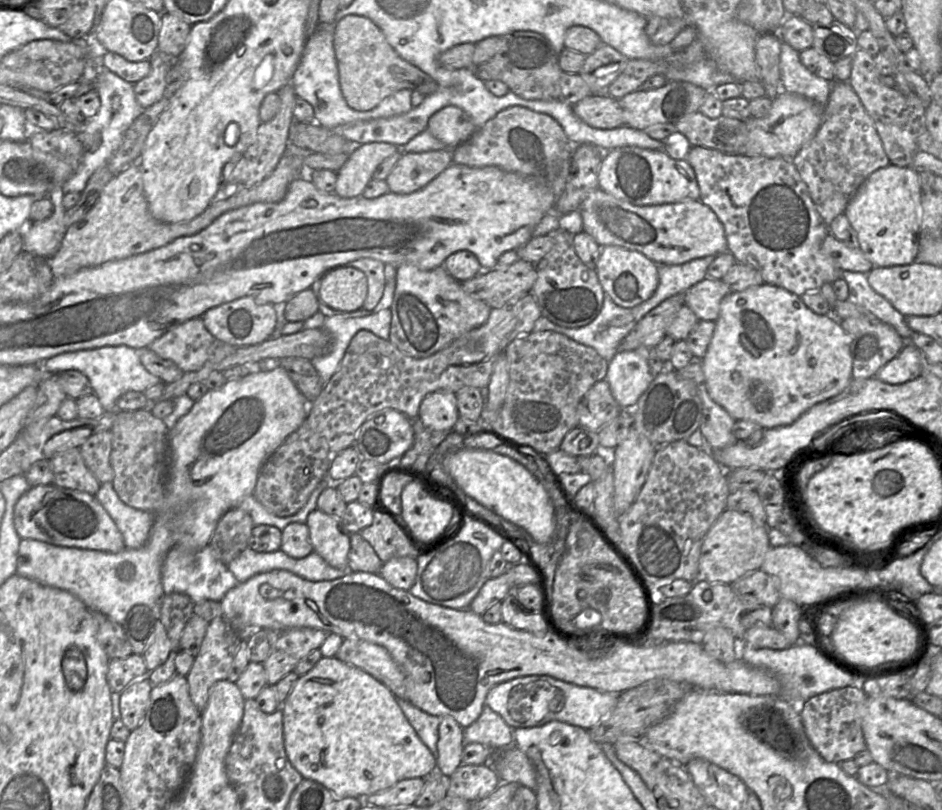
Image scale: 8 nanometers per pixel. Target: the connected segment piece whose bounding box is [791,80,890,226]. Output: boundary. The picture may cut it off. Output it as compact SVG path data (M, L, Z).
M833 81L823 119L814 136L791 158L826 225L845 208L862 183L890 160L872 118L848 81Z

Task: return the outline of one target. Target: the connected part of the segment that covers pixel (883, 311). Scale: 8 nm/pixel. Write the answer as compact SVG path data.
M843 271L841 278L848 285L848 302L866 308L879 321L892 326L905 341L910 341L913 331L908 326L906 317L898 312L887 299L872 289L867 280L867 274Z

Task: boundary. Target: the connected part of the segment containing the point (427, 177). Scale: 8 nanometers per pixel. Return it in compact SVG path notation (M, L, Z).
M452 149L402 153L385 179L389 192L410 194L430 183L452 163Z

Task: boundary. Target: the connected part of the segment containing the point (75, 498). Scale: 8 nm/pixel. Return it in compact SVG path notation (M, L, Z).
M53 483L32 486L19 498L14 509L14 525L21 539L110 553L126 548L114 520L94 495Z

